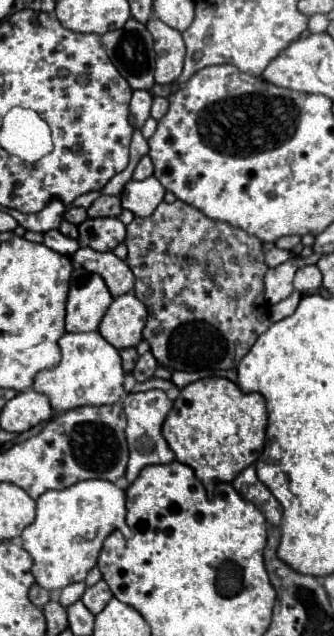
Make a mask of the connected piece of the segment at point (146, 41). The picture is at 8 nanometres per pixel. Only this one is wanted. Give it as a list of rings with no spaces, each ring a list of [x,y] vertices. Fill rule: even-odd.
[[[128,19],[122,29],[102,35],[102,45],[132,89],[154,87],[154,41],[146,25]]]

